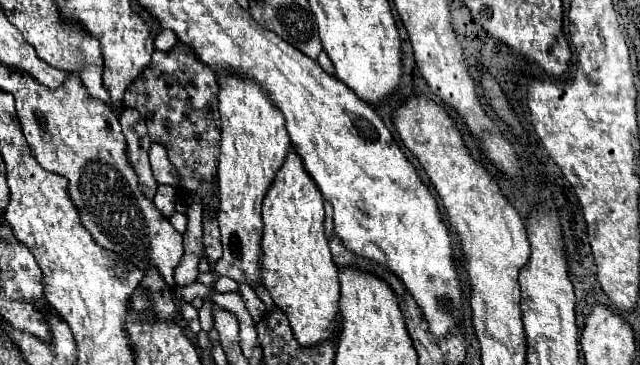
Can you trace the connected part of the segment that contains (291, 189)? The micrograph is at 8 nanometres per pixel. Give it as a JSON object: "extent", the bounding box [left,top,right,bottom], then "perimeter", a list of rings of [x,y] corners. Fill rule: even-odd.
{"extent":[261,148,339,344],"perimeter":[[[291,148],[263,200],[261,278],[281,310],[285,310],[299,344],[327,338],[339,312],[339,268],[331,260],[323,232],[323,196],[307,174],[301,156]]]}

